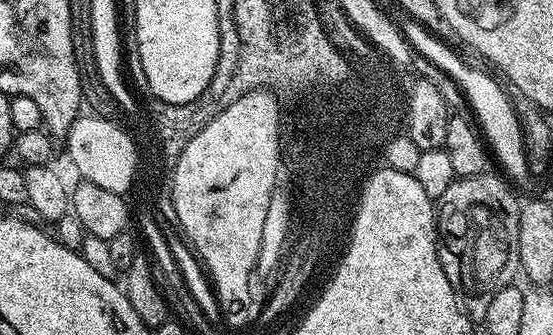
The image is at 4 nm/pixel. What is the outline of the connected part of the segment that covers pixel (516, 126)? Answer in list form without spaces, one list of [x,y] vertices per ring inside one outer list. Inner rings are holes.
[[[408,17],[402,18],[402,20],[400,20],[399,26],[410,45],[423,58],[445,72],[463,91],[465,102],[468,103],[468,107],[475,118],[490,154],[492,156],[493,154],[495,155],[502,168],[499,168],[502,174],[517,187],[525,184],[528,180],[530,181],[531,174],[526,159],[523,130],[521,130],[521,123],[514,112],[514,107],[506,96],[504,86],[502,84],[499,85],[491,76],[479,70],[479,67],[465,63],[461,55],[455,53],[441,40],[435,38],[421,23]]]

